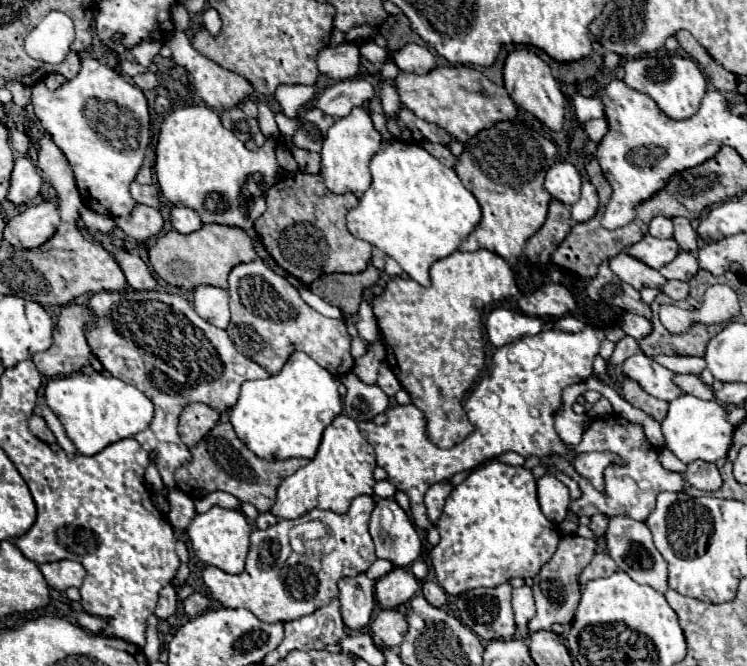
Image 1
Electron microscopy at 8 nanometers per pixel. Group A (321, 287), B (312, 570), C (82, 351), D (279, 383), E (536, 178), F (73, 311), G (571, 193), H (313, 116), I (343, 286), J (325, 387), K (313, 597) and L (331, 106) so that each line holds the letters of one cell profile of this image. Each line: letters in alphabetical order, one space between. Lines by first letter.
A I
B K
C F
D J
E
G
H
L

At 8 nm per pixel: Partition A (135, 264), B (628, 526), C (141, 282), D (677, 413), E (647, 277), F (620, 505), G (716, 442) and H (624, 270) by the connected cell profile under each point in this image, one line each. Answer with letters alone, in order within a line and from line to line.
A C
B
D G
E H
F

